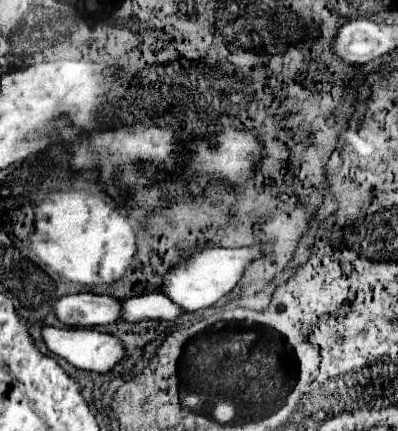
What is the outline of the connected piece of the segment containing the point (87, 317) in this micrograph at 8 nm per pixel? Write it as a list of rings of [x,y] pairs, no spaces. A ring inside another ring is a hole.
[[[63,295],[55,307],[55,317],[67,327],[93,327],[119,321],[119,301],[109,295]]]

